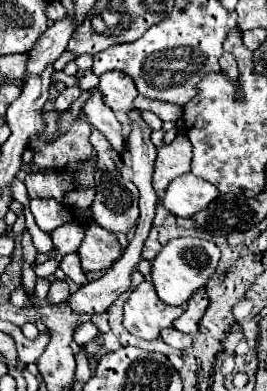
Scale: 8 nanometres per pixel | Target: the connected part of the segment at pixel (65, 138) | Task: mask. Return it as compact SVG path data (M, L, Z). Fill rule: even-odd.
M43 111L45 131L33 135L29 147L33 149L33 163L37 167L49 167L51 171L67 167L73 169L79 161L87 161L93 153L89 143L91 125L79 117L71 123L67 133L59 133L59 115L61 111Z

